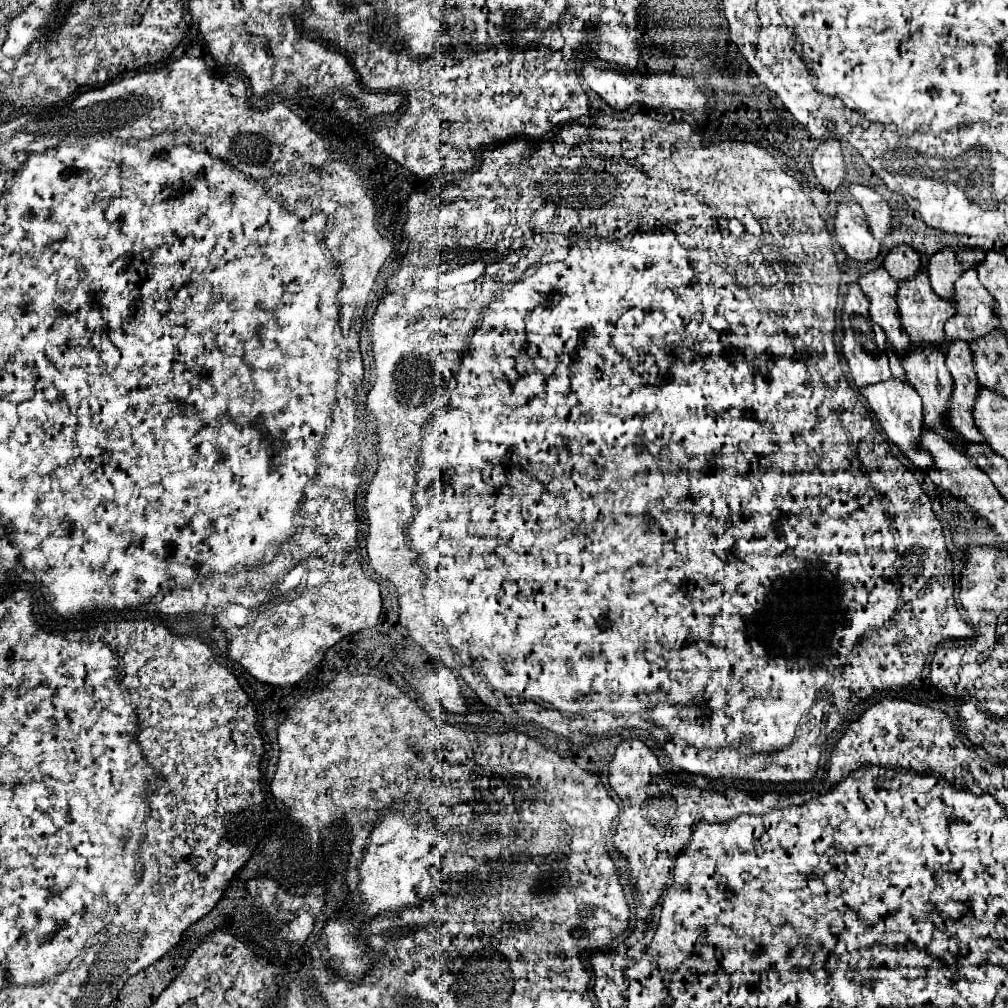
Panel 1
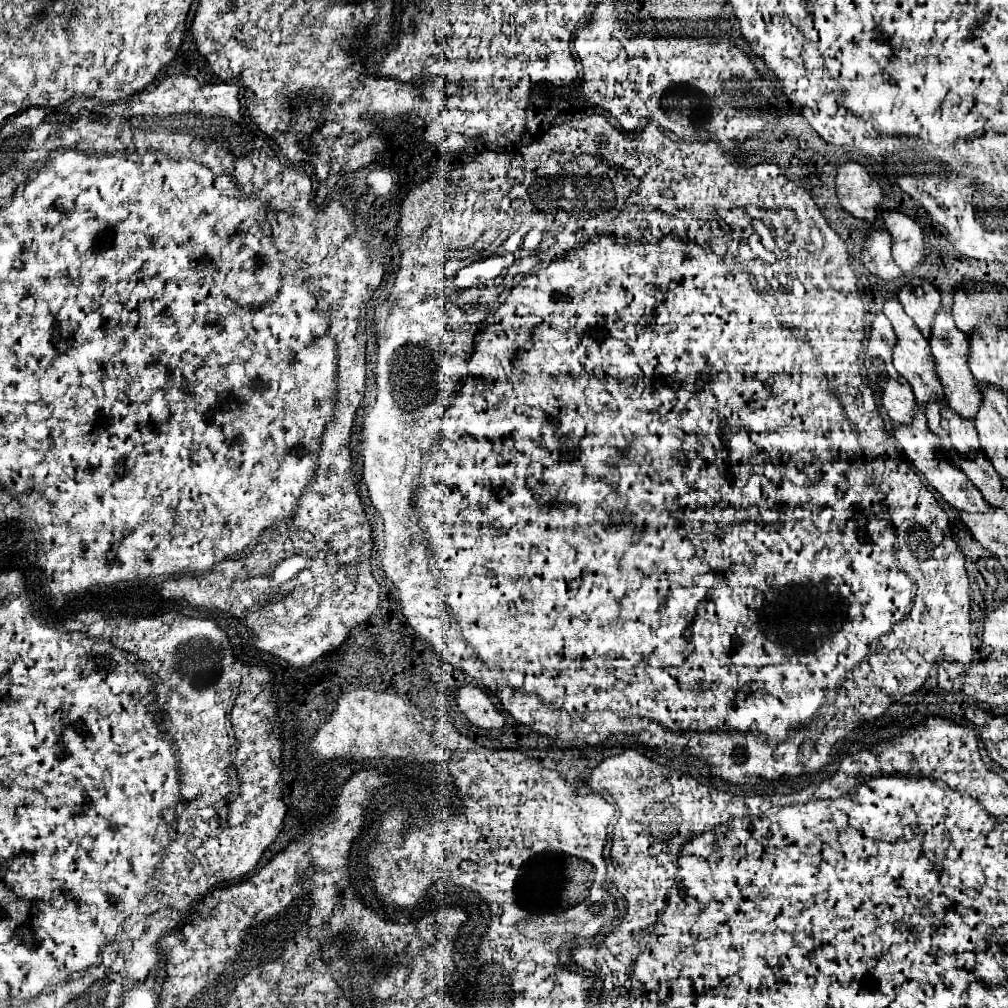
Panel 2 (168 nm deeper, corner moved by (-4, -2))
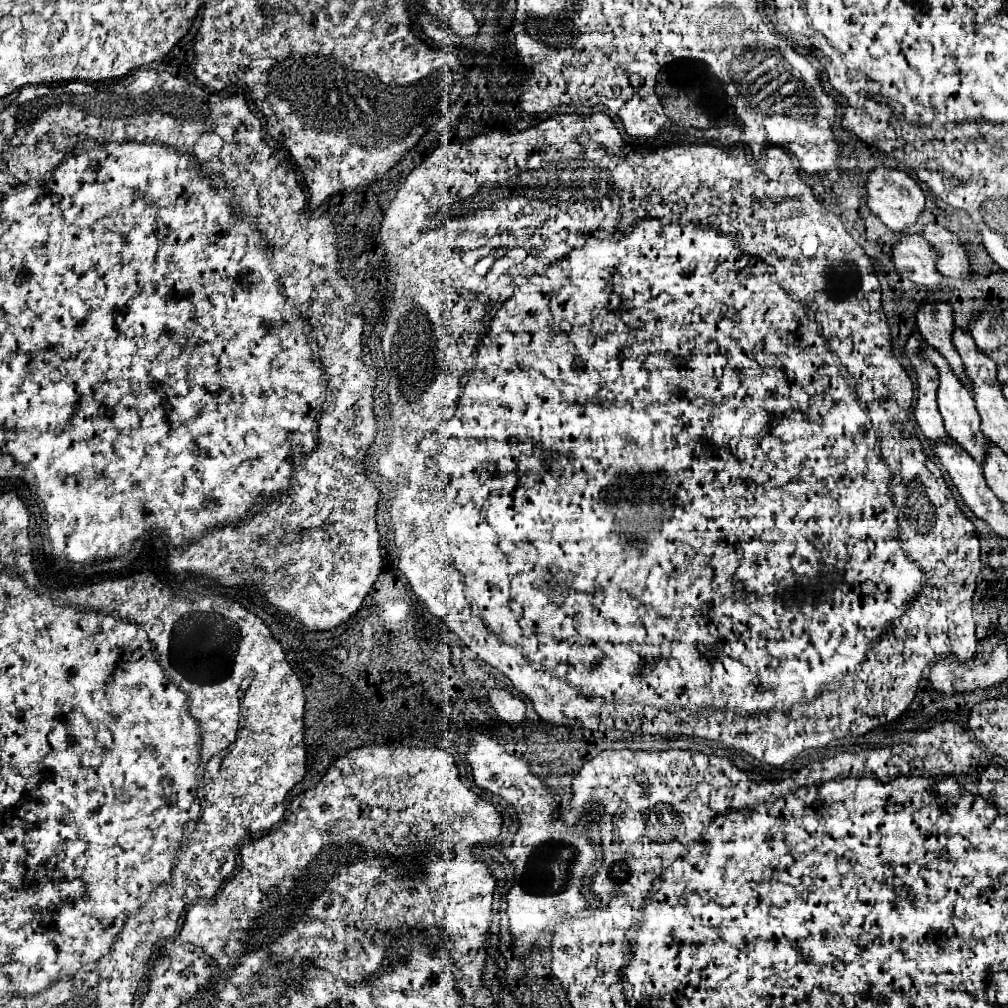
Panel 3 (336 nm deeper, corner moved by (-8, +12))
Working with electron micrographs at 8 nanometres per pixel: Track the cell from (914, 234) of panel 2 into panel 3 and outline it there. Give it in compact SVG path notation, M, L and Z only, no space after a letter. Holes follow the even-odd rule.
M930 224L922 230L922 236L932 244L932 250L938 252L936 270L942 276L960 278L960 276L968 274L968 270L970 270L968 268L968 254L962 248L956 234L948 232L946 228Z

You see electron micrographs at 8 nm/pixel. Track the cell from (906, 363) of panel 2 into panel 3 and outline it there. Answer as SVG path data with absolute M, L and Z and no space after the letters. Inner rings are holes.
M920 340L920 342L922 342L922 348L920 348L918 356L920 356L922 360L932 362L932 364L936 366L936 370L938 370L938 376L940 376L936 402L938 402L938 410L940 410L942 420L944 420L944 428L946 428L948 436L956 438L958 444L982 466L982 462L984 462L984 452L986 452L986 450L984 450L984 448L986 448L986 438L984 438L984 434L982 434L982 430L980 430L980 416L978 416L978 412L976 412L974 398L972 398L970 390L968 390L964 384L960 384L960 378L952 372L952 368L948 366L948 362L946 362L944 358L940 358L940 352L936 352L932 346L924 344L924 340Z

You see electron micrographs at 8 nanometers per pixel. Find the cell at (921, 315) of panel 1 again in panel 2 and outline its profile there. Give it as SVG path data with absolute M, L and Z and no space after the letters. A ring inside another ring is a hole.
M944 308L938 310L936 318L934 318L934 328L932 328L932 338L930 342L930 350L936 358L936 372L944 384L944 392L948 398L948 404L952 406L954 412L958 412L962 418L974 420L984 396L976 384L976 378L972 376L970 368L968 368L968 336L960 334L960 330L956 330L954 322L952 322L952 314L948 314Z

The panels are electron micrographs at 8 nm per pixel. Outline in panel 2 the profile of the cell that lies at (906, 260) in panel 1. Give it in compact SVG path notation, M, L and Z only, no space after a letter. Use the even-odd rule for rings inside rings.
M926 280L924 286L914 286L914 290L904 286L898 292L898 300L902 302L904 312L914 320L916 328L924 334L924 338L930 338L934 316L940 310L940 292L936 286Z

